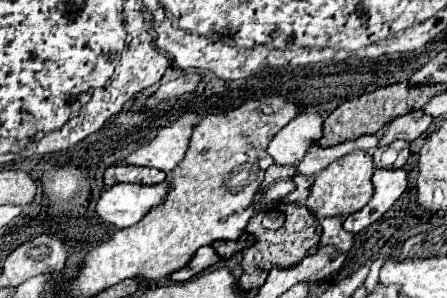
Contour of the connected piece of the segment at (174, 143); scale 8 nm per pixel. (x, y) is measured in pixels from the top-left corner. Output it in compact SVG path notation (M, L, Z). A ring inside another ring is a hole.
M184 113L178 121L162 127L154 139L150 139L140 149L132 151L124 163L126 165L142 165L142 167L154 167L162 171L172 171L182 161L182 155L186 153L190 131L198 123L196 113Z

